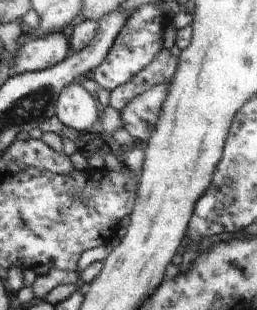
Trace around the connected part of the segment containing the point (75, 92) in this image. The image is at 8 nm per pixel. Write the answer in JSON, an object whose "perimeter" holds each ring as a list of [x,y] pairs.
{"perimeter":[[[73,81],[61,90],[55,106],[56,116],[65,126],[83,132],[98,128],[102,107],[80,83]]]}

